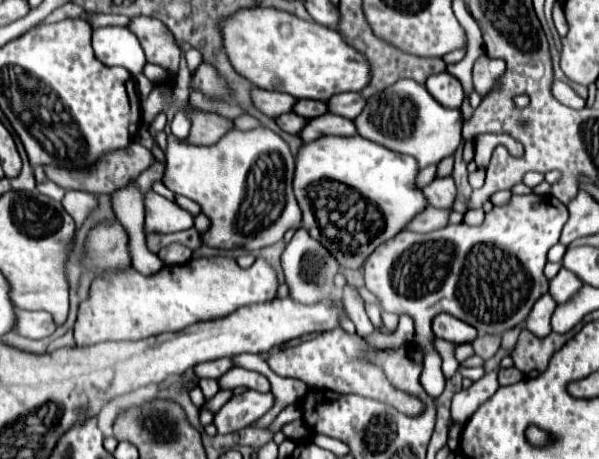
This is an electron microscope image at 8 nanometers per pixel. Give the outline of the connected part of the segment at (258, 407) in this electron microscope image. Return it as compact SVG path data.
M247 390L239 396L233 396L217 414L215 414L215 428L217 434L229 434L251 426L259 420L265 412L269 412L275 404L275 396L271 392L257 392Z

